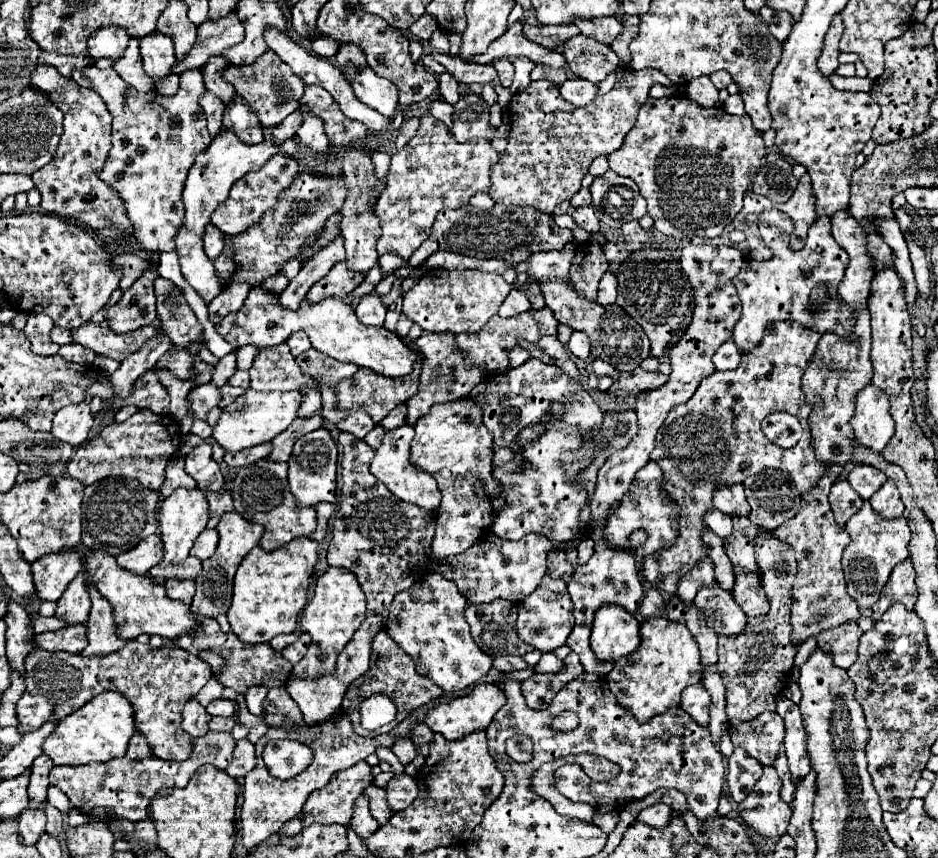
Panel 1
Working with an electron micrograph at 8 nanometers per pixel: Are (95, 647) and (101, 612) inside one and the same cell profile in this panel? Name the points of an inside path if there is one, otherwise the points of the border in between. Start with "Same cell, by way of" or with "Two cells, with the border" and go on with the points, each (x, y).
Same cell, by way of (104, 629)

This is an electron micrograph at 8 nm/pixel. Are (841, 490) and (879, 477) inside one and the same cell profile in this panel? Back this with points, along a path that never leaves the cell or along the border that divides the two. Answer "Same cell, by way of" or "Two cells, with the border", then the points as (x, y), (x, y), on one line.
Two cells, with the border (846, 479), (856, 490), (856, 493), (865, 500)

